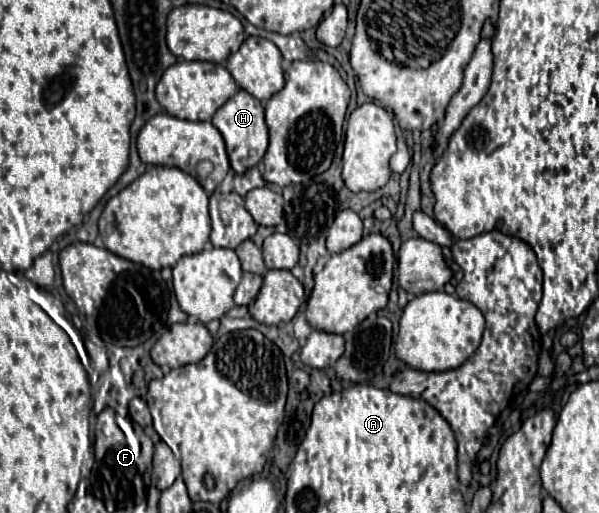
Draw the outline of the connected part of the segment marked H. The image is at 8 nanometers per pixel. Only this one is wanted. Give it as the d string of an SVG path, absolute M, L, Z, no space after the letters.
M240 89L226 105L222 105L212 117L212 125L222 133L226 141L230 167L236 173L244 173L246 169L254 167L264 157L268 149L268 127L264 123L264 105L248 91Z

